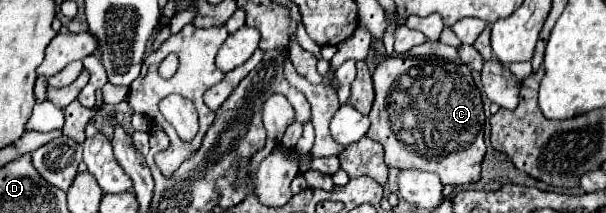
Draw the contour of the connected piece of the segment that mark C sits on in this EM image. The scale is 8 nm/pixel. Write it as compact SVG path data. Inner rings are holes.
M386 56L372 74L376 100L370 110L372 126L368 138L384 146L384 162L394 168L430 170L440 176L442 184L462 186L480 180L480 166L486 154L484 146L484 108L480 92L472 80L470 68L442 58Z

